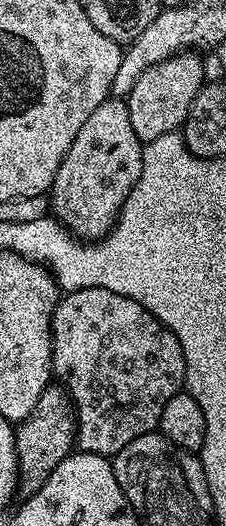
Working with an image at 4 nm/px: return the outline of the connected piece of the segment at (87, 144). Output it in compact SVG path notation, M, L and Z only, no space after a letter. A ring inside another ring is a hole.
M121 99L99 103L87 123L75 135L71 151L63 155L48 194L52 216L74 237L96 243L109 234L127 195L143 171L143 142L131 127L128 104Z

